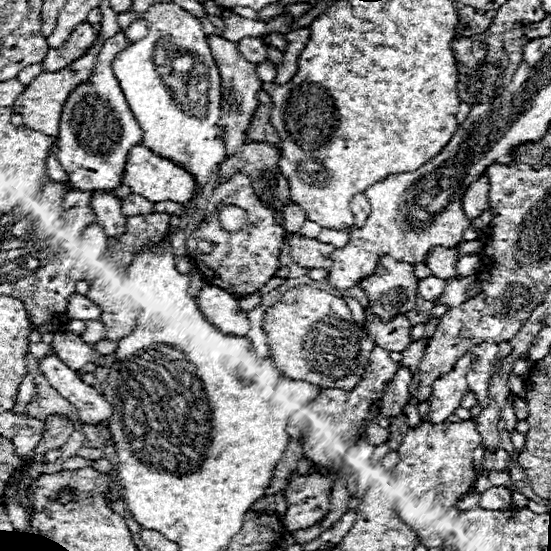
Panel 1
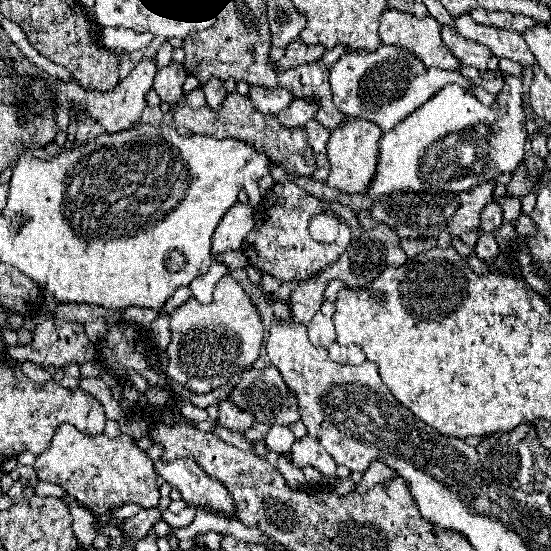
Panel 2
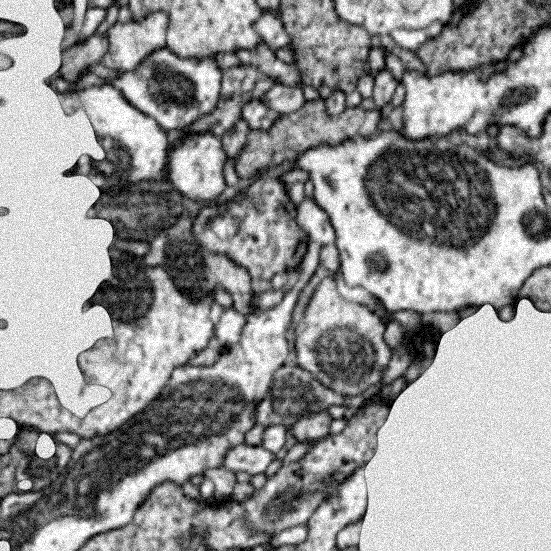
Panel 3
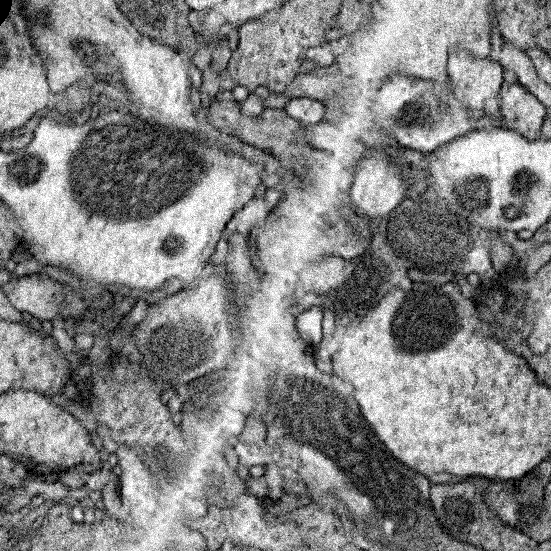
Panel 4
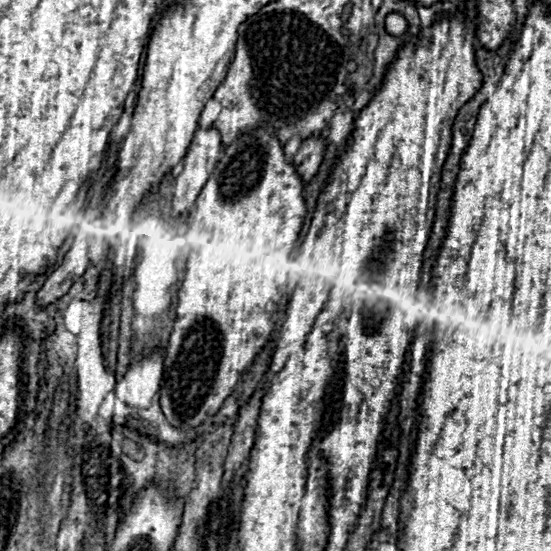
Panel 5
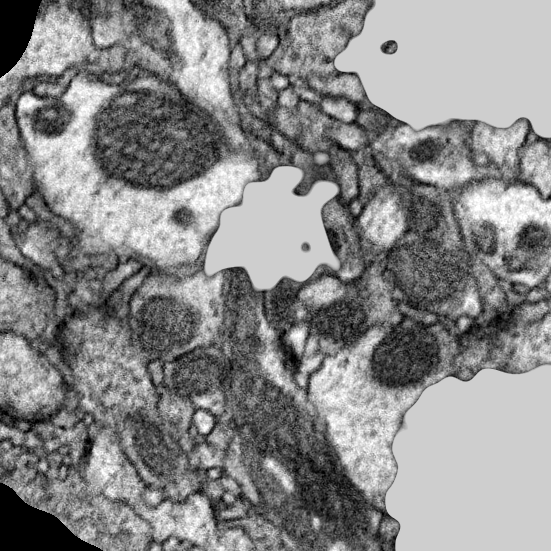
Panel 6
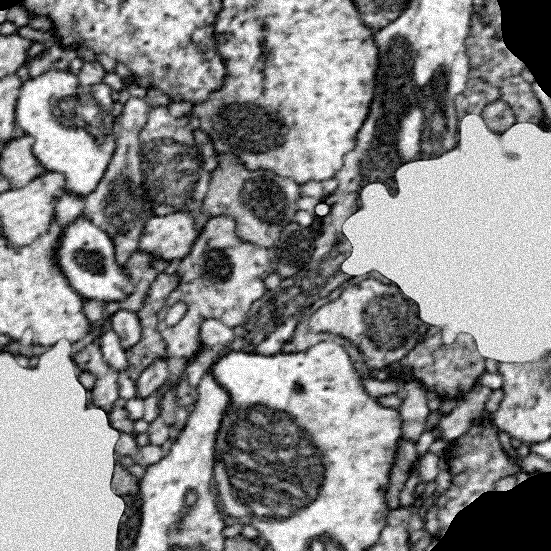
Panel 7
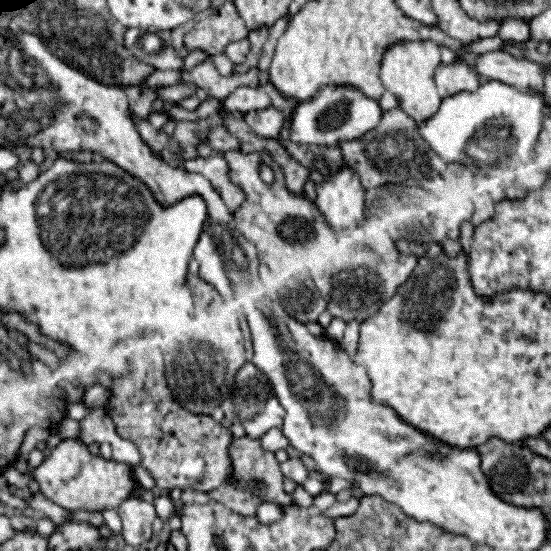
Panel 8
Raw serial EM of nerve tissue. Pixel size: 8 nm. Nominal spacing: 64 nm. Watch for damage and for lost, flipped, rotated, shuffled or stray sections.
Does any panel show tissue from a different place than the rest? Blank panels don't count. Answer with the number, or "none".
5

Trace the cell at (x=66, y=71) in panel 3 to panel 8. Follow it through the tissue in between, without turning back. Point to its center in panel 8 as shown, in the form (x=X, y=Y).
(x=451, y=79)

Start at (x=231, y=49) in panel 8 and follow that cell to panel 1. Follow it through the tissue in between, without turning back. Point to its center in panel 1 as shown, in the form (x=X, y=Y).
(x=24, y=225)

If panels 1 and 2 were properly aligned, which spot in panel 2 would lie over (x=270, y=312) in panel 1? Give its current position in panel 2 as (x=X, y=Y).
(x=235, y=281)

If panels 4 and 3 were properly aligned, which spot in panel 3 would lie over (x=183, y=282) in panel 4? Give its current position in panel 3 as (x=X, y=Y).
(x=360, y=296)

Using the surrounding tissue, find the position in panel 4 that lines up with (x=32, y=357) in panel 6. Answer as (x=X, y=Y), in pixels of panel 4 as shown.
(x=47, y=409)

